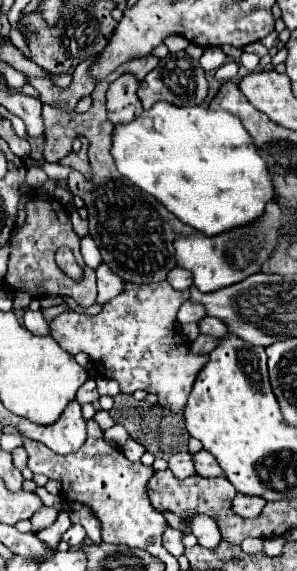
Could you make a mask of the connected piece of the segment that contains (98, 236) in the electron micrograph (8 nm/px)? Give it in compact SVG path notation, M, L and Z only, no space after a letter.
M143 56L123 62L115 72L111 72L107 78L99 80L93 90L93 106L85 114L77 112L63 112L61 108L43 106L43 120L45 120L45 148L43 156L47 162L59 162L67 154L71 154L71 144L77 136L85 136L89 140L89 162L93 170L93 180L87 182L79 172L71 172L67 178L67 186L73 196L79 196L87 210L89 210L89 234L95 240L97 248L101 250L103 262L125 282L131 284L151 284L165 280L167 272L177 266L175 262L175 248L173 242L179 236L191 236L195 230L183 222L179 222L163 204L159 204L151 194L141 192L133 182L129 182L125 176L121 176L115 168L113 156L111 156L111 136L113 136L113 124L107 120L105 112L105 92L109 88L109 82L117 80L123 74L133 74L139 82L157 66L159 58L155 56Z

